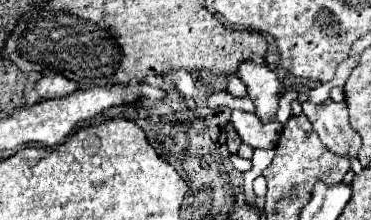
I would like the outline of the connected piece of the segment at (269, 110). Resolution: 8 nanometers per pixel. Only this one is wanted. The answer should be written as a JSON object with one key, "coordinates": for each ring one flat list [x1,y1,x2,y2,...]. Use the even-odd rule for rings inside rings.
{"coordinates":[[245,60,245,62,239,62,237,76,247,86,247,96,255,104,259,120,263,124,271,122,277,112,277,104,279,104,277,94,279,94,281,82,279,82,277,74,261,62]]}

